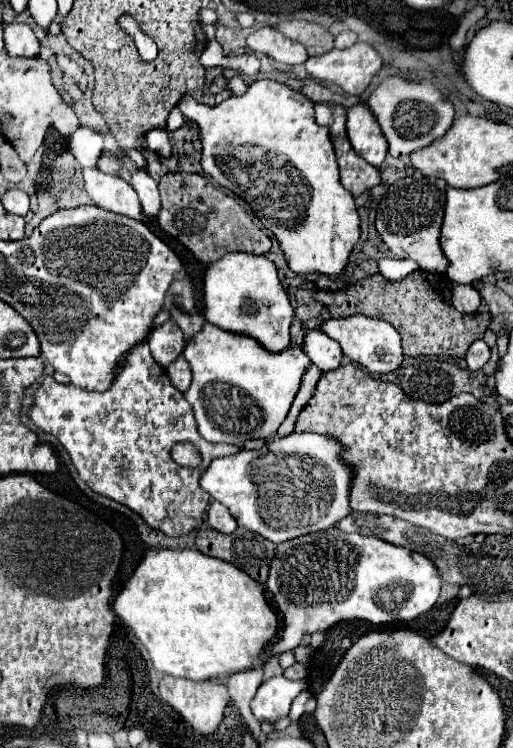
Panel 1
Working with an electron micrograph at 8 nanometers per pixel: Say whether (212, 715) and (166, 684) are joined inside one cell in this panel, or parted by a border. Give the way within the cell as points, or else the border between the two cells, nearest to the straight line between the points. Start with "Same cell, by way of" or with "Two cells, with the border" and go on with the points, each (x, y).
Same cell, by way of (188, 710)

